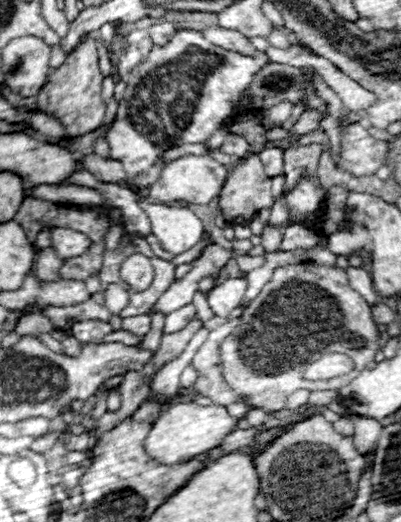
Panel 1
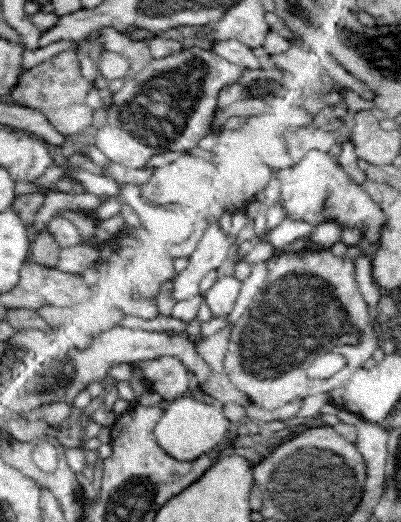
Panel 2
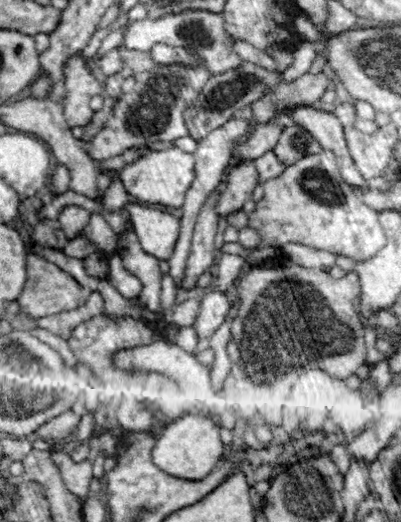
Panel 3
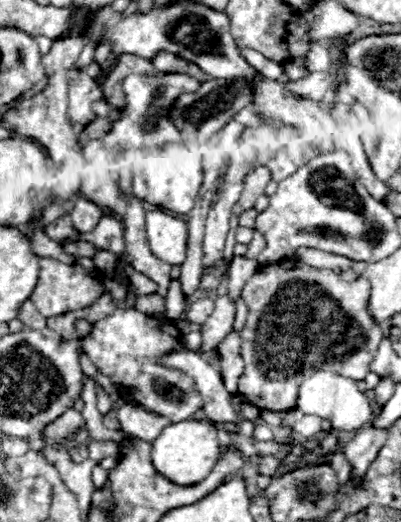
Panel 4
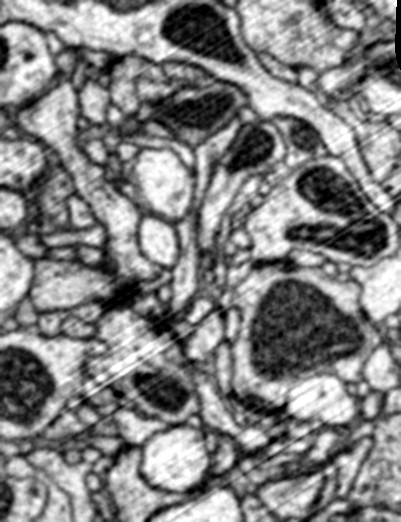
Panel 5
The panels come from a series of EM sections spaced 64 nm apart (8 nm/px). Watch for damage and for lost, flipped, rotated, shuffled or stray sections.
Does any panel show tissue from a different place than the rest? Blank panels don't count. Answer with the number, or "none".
none

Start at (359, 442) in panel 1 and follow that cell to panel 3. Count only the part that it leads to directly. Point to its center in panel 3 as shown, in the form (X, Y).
(357, 480)

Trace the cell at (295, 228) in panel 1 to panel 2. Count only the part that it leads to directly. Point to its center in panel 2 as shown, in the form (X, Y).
(287, 231)

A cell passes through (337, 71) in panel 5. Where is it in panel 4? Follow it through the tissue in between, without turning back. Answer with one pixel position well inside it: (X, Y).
(313, 88)

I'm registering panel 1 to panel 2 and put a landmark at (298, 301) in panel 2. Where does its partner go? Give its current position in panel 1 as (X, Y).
(301, 305)

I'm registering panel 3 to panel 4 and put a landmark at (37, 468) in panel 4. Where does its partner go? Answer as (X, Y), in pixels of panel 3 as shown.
(37, 470)

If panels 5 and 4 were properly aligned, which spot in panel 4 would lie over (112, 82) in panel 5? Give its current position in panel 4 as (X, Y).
(106, 83)

